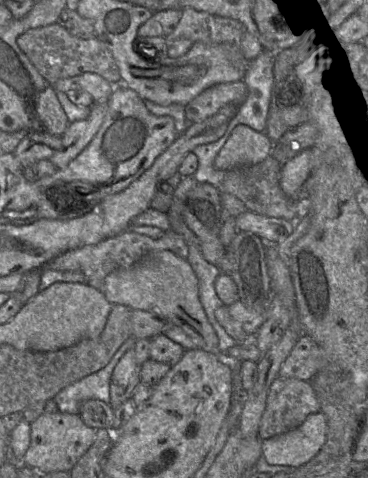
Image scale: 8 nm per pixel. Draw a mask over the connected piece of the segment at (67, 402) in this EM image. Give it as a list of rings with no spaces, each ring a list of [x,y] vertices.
[[[129,337],[112,355],[105,367],[68,385],[56,394],[53,399],[57,405],[57,411],[78,414],[81,405],[88,400],[103,402],[107,405],[110,374],[116,365],[116,362],[125,351],[132,348],[132,345],[136,340],[138,339]]]

